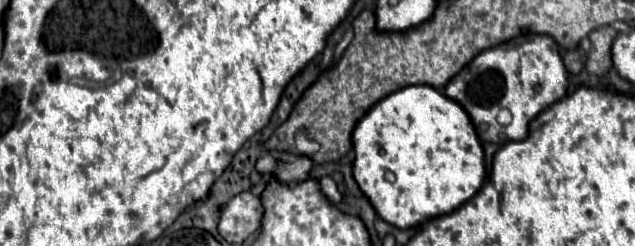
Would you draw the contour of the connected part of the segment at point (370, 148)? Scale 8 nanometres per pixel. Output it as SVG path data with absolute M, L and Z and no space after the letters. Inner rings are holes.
M413 84L379 100L379 104L375 104L375 108L369 108L363 120L357 122L351 140L355 150L355 182L369 198L377 214L397 228L413 228L427 222L429 218L441 216L443 212L453 212L471 196L475 196L485 180L483 148L477 140L467 112L463 112L459 104L427 84ZM385 170L393 170L395 182L389 182L385 178Z

